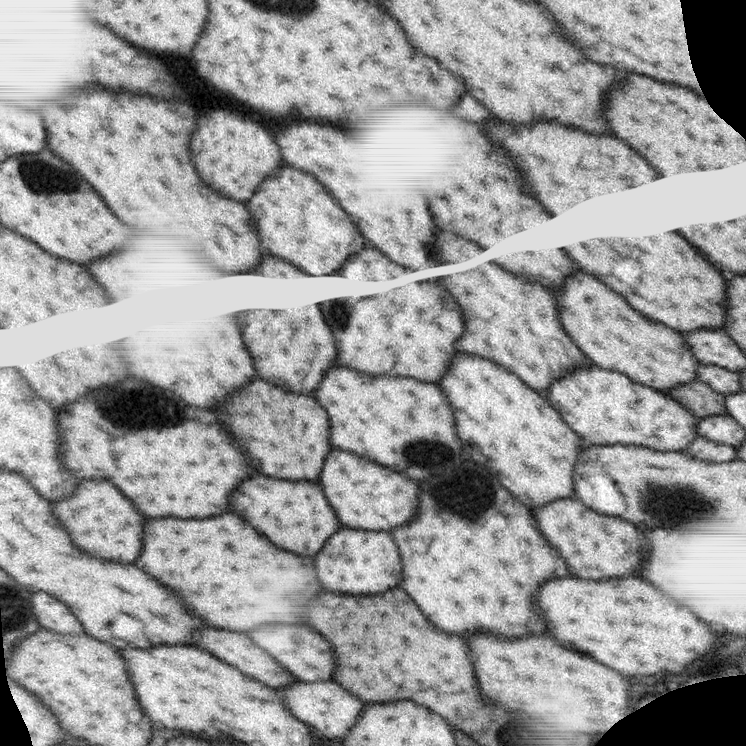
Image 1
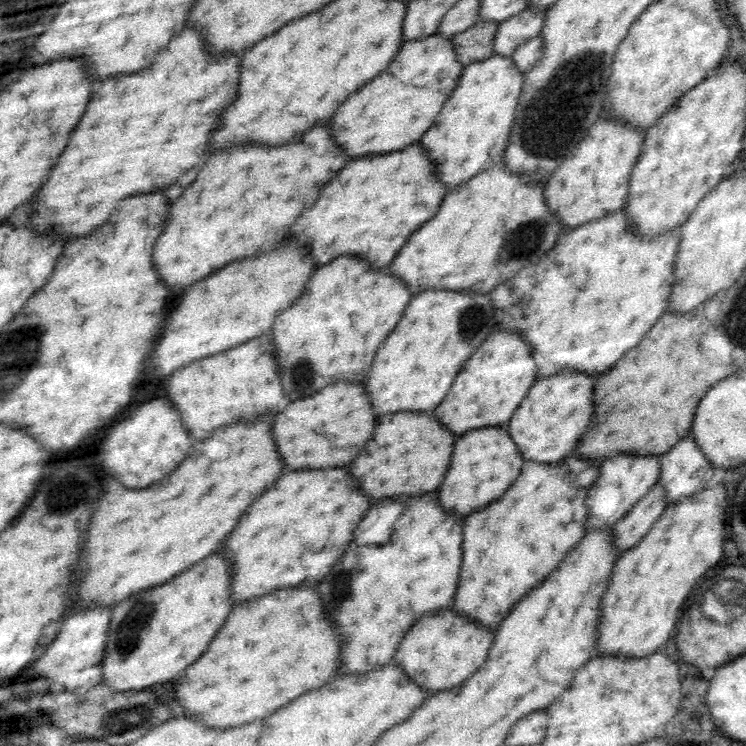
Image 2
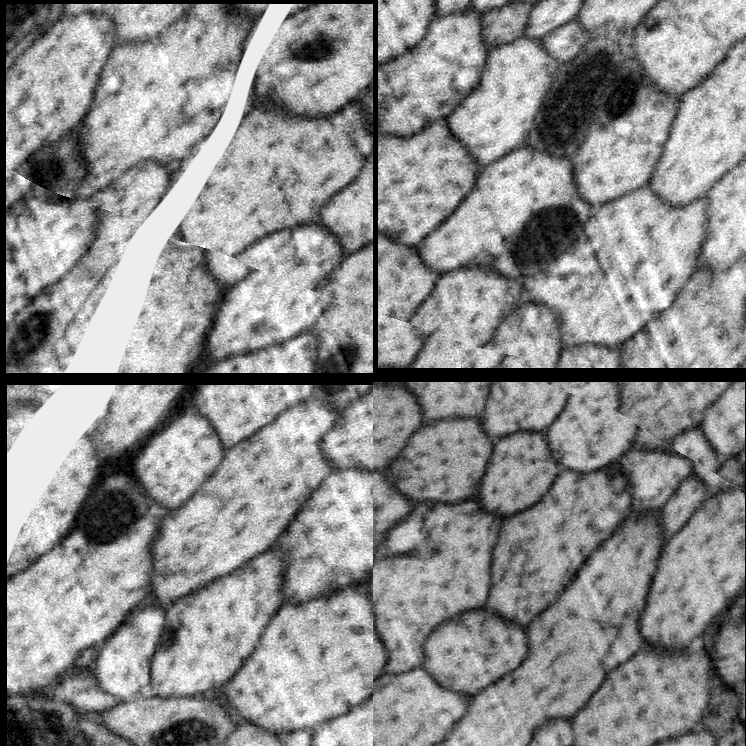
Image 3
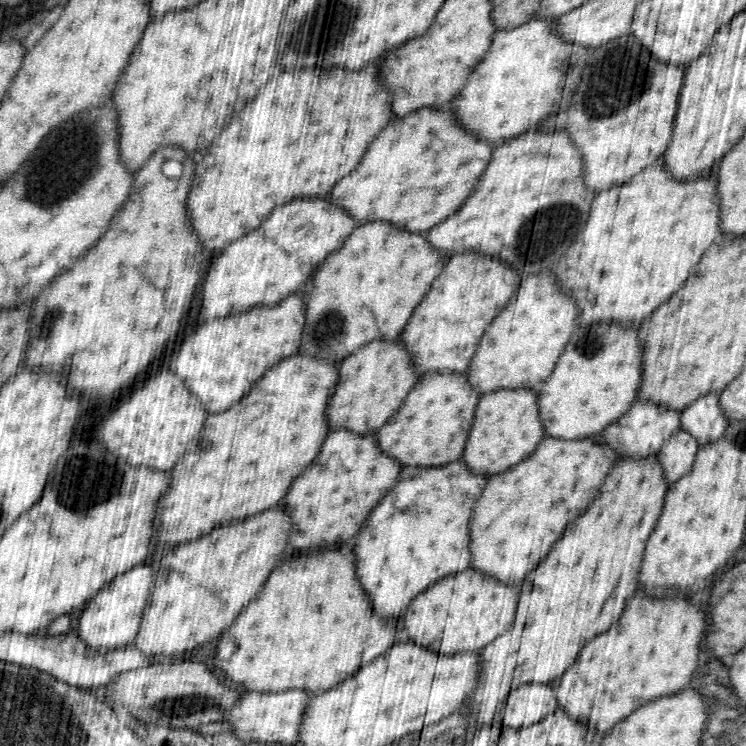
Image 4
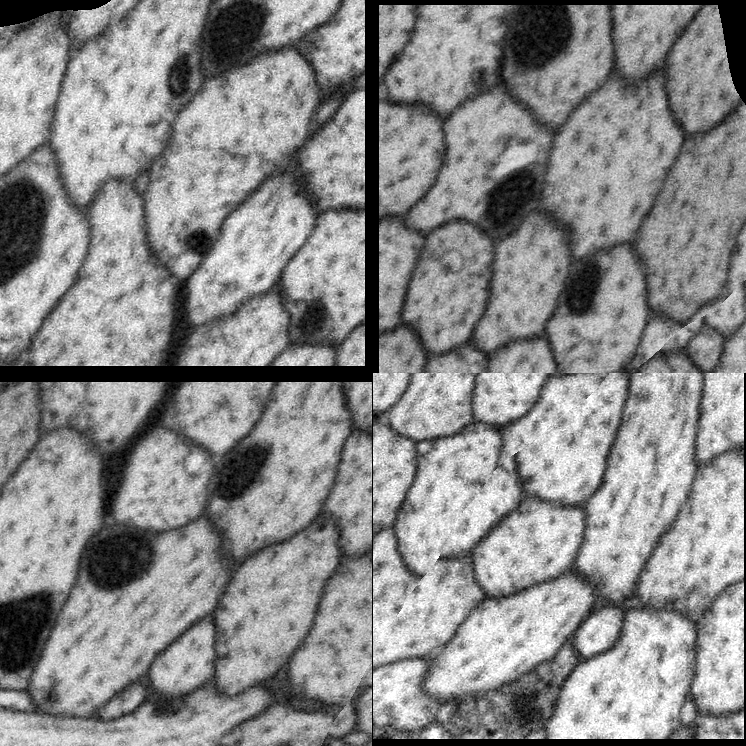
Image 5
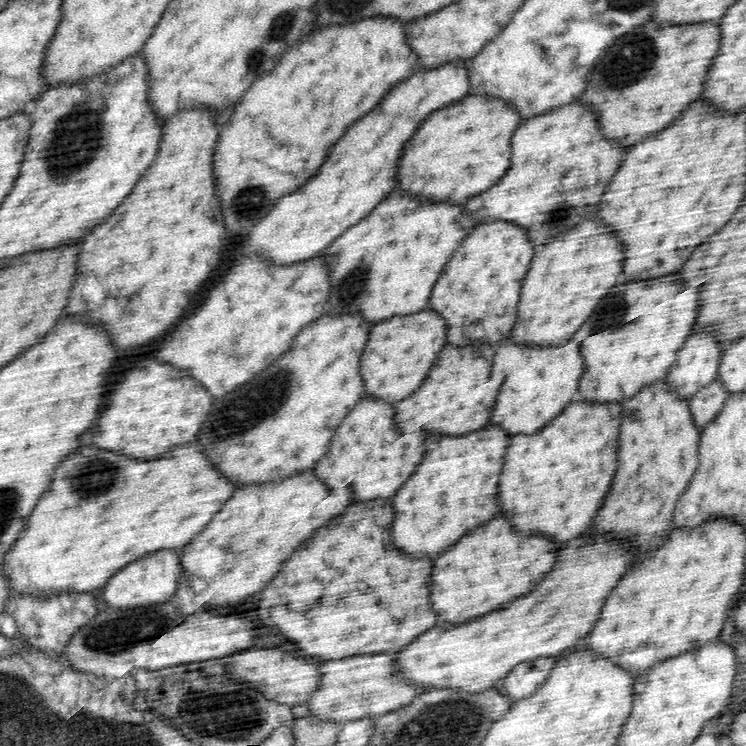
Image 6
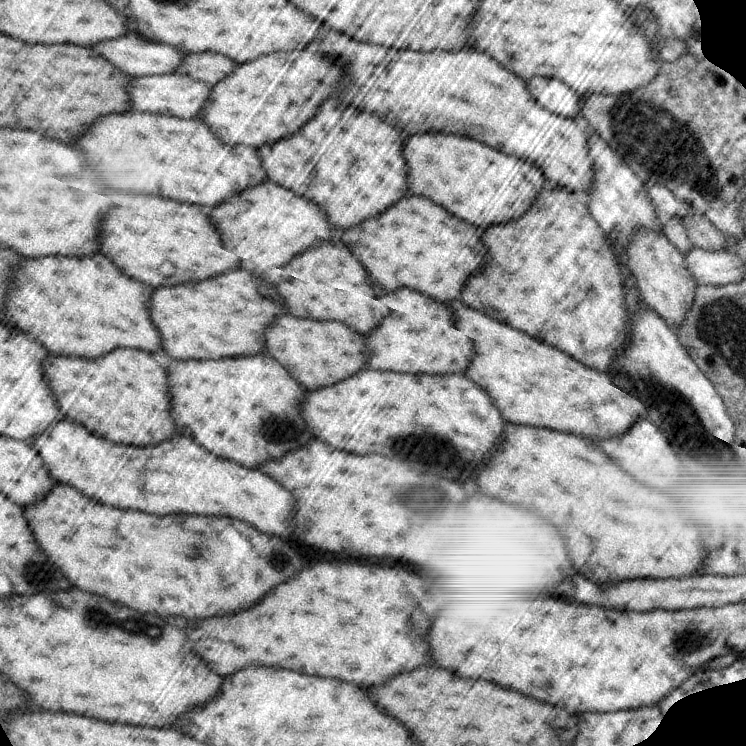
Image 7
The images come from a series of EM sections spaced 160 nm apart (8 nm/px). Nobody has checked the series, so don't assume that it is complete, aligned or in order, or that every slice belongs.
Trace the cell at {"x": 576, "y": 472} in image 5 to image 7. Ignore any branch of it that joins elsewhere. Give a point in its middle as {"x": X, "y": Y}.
{"x": 351, "y": 161}

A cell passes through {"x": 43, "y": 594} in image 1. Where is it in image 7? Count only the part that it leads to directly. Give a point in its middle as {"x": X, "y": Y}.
{"x": 557, "y": 97}

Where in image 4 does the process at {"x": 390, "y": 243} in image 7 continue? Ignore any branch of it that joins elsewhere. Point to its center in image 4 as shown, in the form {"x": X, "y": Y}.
{"x": 421, "y": 532}

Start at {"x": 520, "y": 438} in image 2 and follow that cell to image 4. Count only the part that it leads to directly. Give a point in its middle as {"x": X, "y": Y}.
{"x": 599, "y": 375}

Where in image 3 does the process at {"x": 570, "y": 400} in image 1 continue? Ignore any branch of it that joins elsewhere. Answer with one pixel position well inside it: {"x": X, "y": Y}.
{"x": 494, "y": 121}

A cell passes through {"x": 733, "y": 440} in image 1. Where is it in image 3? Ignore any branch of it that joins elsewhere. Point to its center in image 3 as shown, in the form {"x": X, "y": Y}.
{"x": 562, "y": 9}

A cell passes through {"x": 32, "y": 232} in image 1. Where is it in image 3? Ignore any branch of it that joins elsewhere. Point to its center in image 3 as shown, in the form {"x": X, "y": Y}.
{"x": 206, "y": 639}

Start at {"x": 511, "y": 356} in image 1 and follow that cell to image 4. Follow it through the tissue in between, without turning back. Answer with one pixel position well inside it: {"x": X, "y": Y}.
{"x": 421, "y": 170}

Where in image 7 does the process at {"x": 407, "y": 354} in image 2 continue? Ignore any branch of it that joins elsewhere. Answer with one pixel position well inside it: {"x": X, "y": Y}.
{"x": 228, "y": 315}

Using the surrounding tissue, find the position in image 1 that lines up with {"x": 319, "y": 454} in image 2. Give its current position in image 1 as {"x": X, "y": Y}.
{"x": 285, "y": 357}

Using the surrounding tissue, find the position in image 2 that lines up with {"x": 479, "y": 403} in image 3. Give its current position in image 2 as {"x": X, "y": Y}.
{"x": 452, "y": 379}

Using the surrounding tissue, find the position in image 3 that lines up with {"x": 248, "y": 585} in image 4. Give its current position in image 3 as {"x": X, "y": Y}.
{"x": 274, "y": 606}

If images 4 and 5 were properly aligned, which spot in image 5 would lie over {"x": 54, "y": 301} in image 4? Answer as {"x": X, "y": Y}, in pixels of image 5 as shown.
{"x": 36, "y": 398}

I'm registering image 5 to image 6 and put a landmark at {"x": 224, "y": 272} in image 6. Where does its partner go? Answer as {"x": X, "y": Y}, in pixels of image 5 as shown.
{"x": 194, "y": 305}

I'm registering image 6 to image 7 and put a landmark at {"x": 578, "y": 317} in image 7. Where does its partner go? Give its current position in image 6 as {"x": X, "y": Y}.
{"x": 322, "y": 579}

